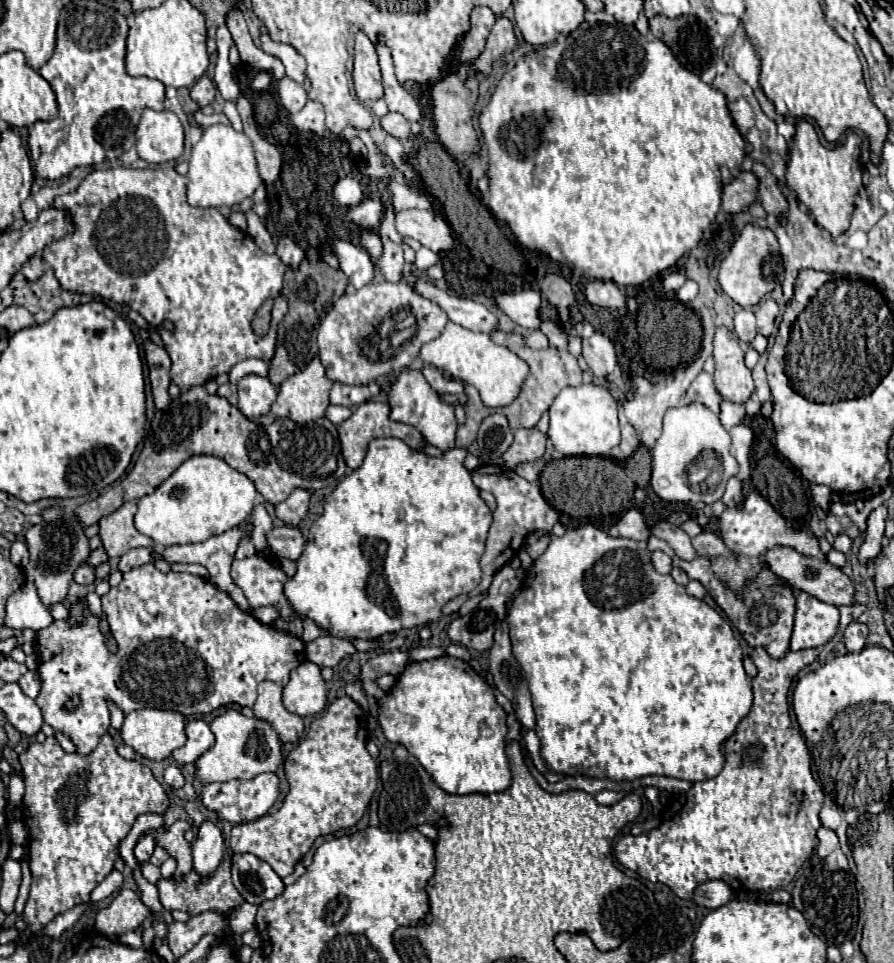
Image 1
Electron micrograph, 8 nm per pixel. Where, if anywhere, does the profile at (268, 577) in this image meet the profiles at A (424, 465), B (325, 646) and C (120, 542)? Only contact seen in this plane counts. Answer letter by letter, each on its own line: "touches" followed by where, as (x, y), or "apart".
A: touches (285, 599)
B: apart
C: apart

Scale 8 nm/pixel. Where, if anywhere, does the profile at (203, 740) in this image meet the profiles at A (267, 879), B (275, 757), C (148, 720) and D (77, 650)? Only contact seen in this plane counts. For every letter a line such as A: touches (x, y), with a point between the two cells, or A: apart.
A: apart
B: touches (214, 741)
C: touches (185, 741)
D: touches (196, 716)

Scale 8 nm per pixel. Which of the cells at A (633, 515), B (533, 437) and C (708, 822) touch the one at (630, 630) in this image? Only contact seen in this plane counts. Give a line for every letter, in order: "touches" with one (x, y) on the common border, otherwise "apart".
A: touches (624, 537)
B: apart
C: touches (729, 736)

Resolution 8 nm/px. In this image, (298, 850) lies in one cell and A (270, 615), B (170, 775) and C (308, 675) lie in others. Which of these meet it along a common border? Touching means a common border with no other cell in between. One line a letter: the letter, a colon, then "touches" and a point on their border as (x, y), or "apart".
A: apart
B: apart
C: touches (322, 710)

